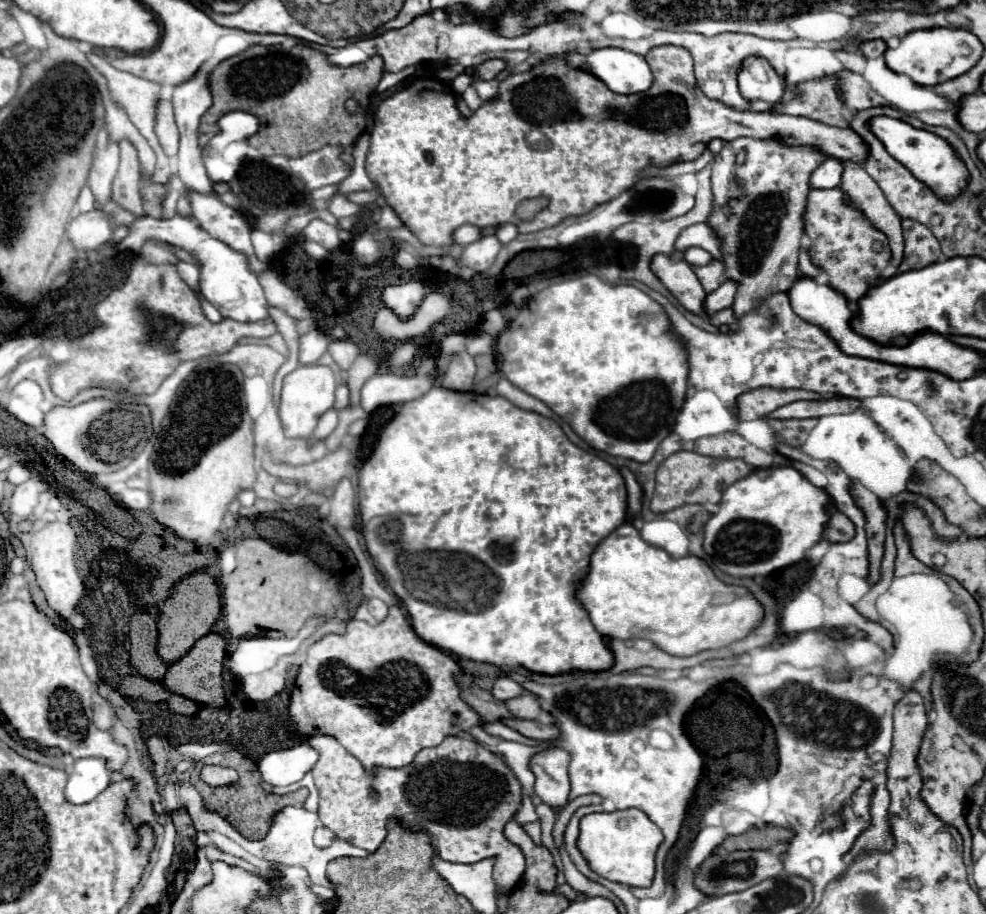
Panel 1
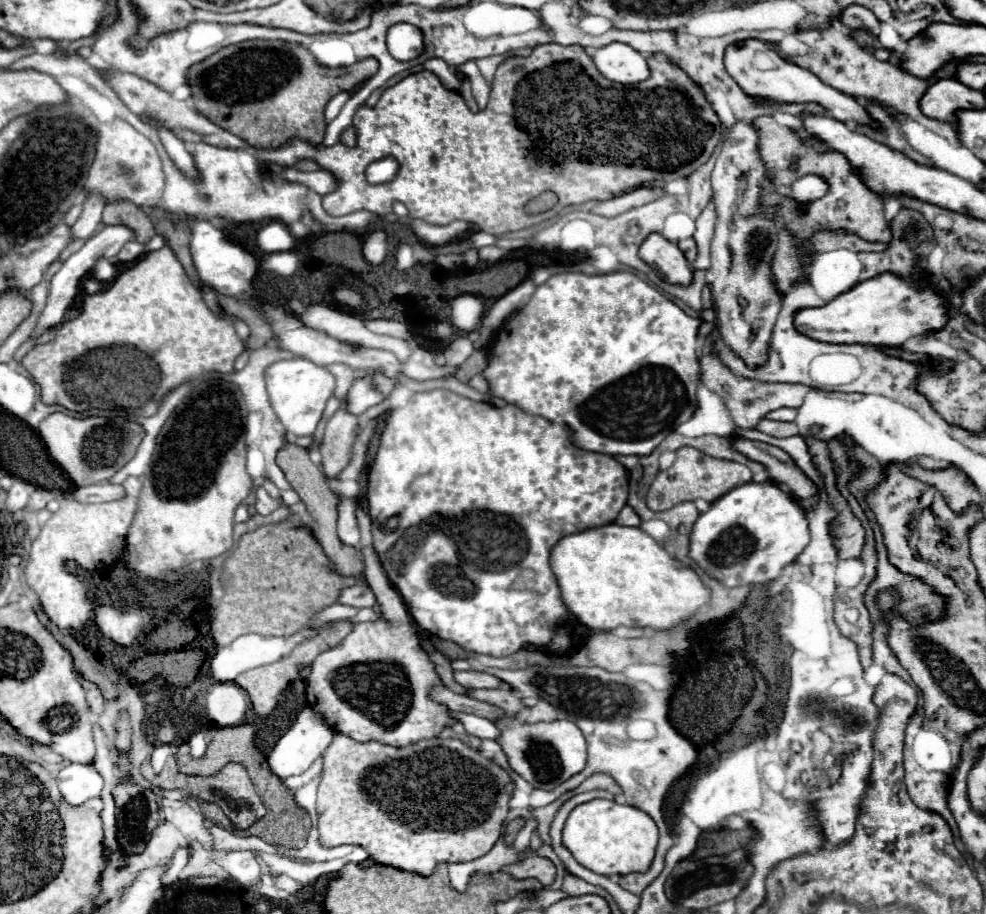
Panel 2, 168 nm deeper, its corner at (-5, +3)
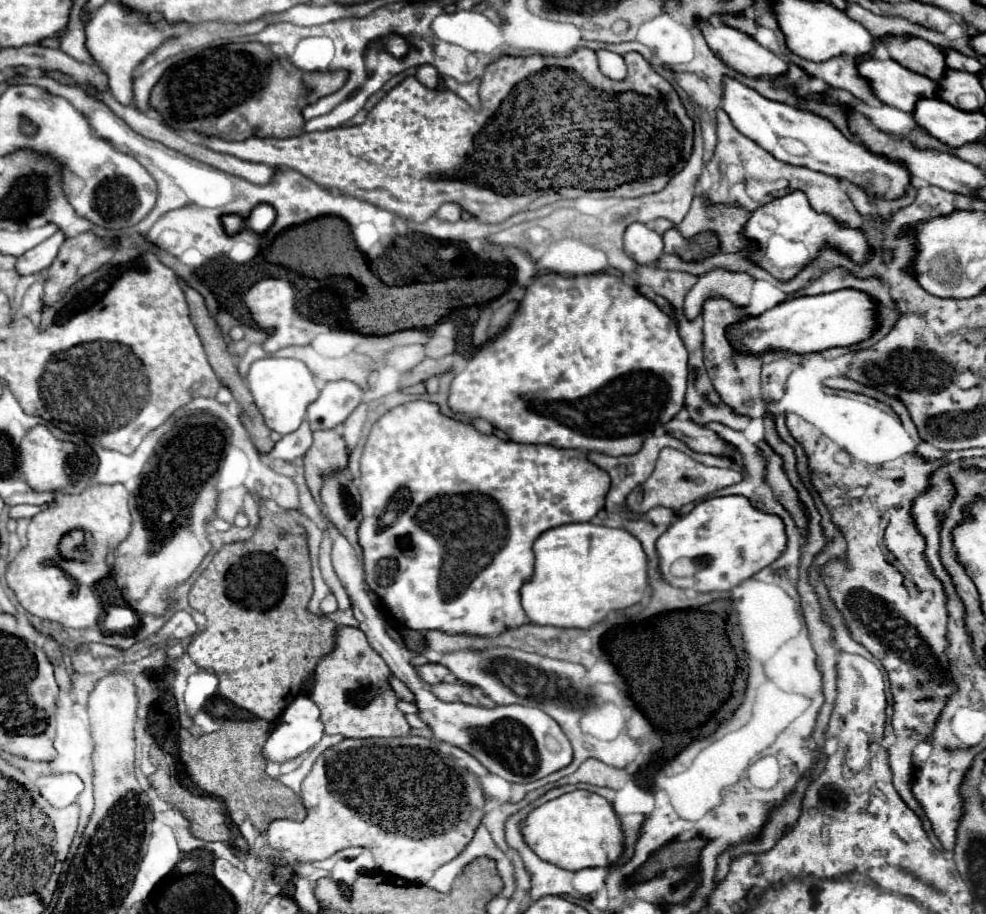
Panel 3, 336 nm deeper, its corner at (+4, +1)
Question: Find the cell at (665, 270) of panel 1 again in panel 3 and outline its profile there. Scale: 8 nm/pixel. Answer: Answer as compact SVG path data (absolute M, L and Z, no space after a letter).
M634 222L624 232L624 252L638 264L656 264L664 254L662 236L650 230L646 224Z

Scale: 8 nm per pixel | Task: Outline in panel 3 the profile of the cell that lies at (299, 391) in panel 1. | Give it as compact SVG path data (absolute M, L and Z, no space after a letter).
M270 356L264 360L256 360L246 374L246 382L248 382L248 388L254 396L254 402L260 410L260 414L264 416L268 428L278 434L290 434L290 432L298 430L298 426L306 418L308 406L320 394L316 378L306 368L306 364L302 364L300 360L290 360L290 358Z

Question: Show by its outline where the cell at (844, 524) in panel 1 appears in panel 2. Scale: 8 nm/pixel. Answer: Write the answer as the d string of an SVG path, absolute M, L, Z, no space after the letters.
M731 436L731 444L735 444L735 450L747 456L749 460L763 464L771 480L777 482L783 490L793 492L797 498L805 498L811 502L817 500L815 484L793 464L793 460L783 450L741 436Z

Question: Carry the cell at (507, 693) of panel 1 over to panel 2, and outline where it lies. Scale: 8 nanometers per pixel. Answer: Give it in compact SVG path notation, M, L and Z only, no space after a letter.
M455 670L455 680L465 688L499 688L503 682L487 672Z

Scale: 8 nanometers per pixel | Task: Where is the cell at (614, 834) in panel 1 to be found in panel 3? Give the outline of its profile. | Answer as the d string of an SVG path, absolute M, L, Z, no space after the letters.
M574 790L570 794L564 794L556 800L550 800L542 804L540 808L532 810L528 818L524 820L524 838L528 846L546 862L554 862L556 866L562 866L564 870L584 870L584 868L608 868L616 864L624 854L622 844L622 824L616 816L612 804L604 800L602 796L588 792L588 790Z

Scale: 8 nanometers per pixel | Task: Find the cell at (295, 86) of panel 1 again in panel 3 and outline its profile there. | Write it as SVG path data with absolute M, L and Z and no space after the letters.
M260 42L226 44L220 48L204 50L190 60L182 60L176 68L176 78L172 66L164 74L164 78L160 78L160 82L154 86L150 104L156 110L160 110L160 114L164 114L164 118L172 128L178 126L180 130L196 130L200 134L220 136L224 140L246 140L252 136L290 138L290 136L300 136L304 132L302 110L306 108L306 104L340 90L346 80L348 80L346 70L302 72L288 58L272 60L268 48L262 46Z

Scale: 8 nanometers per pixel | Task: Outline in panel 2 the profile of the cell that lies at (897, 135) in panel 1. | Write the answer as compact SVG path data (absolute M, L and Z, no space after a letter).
M751 38L751 40L741 40L739 44L727 46L723 62L725 62L725 68L727 68L729 76L731 76L749 96L757 96L757 98L763 98L763 100L769 100L769 102L817 102L817 104L821 104L825 110L829 110L829 114L831 114L833 118L837 118L837 120L841 120L841 122L853 120L853 122L859 122L859 124L873 124L873 126L877 126L875 122L871 122L867 110L865 110L853 96L847 96L847 94L843 94L843 92L839 92L839 90L835 90L835 88L823 84L815 74L811 74L809 70L805 70L805 68L801 68L801 66L797 66L797 64L793 64L793 62L781 58L771 46L767 46L767 44L761 42L761 40Z

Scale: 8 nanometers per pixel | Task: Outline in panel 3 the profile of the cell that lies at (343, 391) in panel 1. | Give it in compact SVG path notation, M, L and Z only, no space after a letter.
M304 420L296 432L282 436L282 440L276 442L274 450L268 456L276 460L294 462L296 458L302 458L310 446L312 446L312 430L310 430L310 424Z

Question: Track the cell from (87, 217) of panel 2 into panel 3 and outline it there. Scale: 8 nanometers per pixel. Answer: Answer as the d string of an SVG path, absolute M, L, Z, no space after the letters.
M58 230L54 236L50 236L48 240L38 244L36 248L22 254L16 262L18 274L36 274L36 272L42 272L44 268L48 268L50 262L54 260L54 256L58 254L60 246L64 244L64 240L66 240L64 232Z

